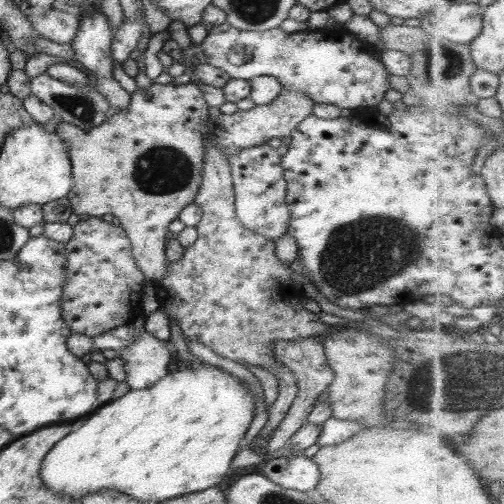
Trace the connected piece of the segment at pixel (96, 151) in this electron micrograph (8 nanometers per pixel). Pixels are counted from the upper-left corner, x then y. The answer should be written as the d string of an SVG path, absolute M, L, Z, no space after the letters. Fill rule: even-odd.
M154 81L146 91L137 88L130 94L125 110L116 111L97 128L82 130L69 123L59 122L57 136L66 144L71 165L71 188L64 196L71 212L78 217L99 216L118 218L129 240L130 253L141 274L155 283L168 271L164 250L169 222L173 222L184 206L195 200L201 180L204 136L202 125L208 119L207 105L201 91L192 83L173 85Z

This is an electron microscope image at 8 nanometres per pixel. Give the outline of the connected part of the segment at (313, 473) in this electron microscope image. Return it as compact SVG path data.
M303 455L268 460L261 468L261 474L283 488L305 493L314 493L320 476L317 465Z

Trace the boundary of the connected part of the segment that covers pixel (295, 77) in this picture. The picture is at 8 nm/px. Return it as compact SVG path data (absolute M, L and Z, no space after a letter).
M226 22L211 27L201 40L200 48L205 55L205 62L225 72L230 79L249 80L256 76L272 76L279 81L281 87L295 89L306 94L314 103L332 104L338 109L348 108L354 112L359 107L376 106L387 88L388 72L371 53L373 48L356 39L342 28L313 29L287 33L275 27L263 32L240 31Z

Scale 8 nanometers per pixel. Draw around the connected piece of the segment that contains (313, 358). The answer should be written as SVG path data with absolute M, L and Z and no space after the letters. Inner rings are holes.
M303 338L301 340L273 344L271 346L271 353L273 353L275 360L285 366L295 376L298 389L291 407L285 413L284 418L279 421L276 430L268 436L264 444L262 452L266 454L274 450L281 450L288 444L289 437L295 434L306 423L305 419L313 409L317 397L329 386L334 377L324 356L322 344L316 342L313 338Z

